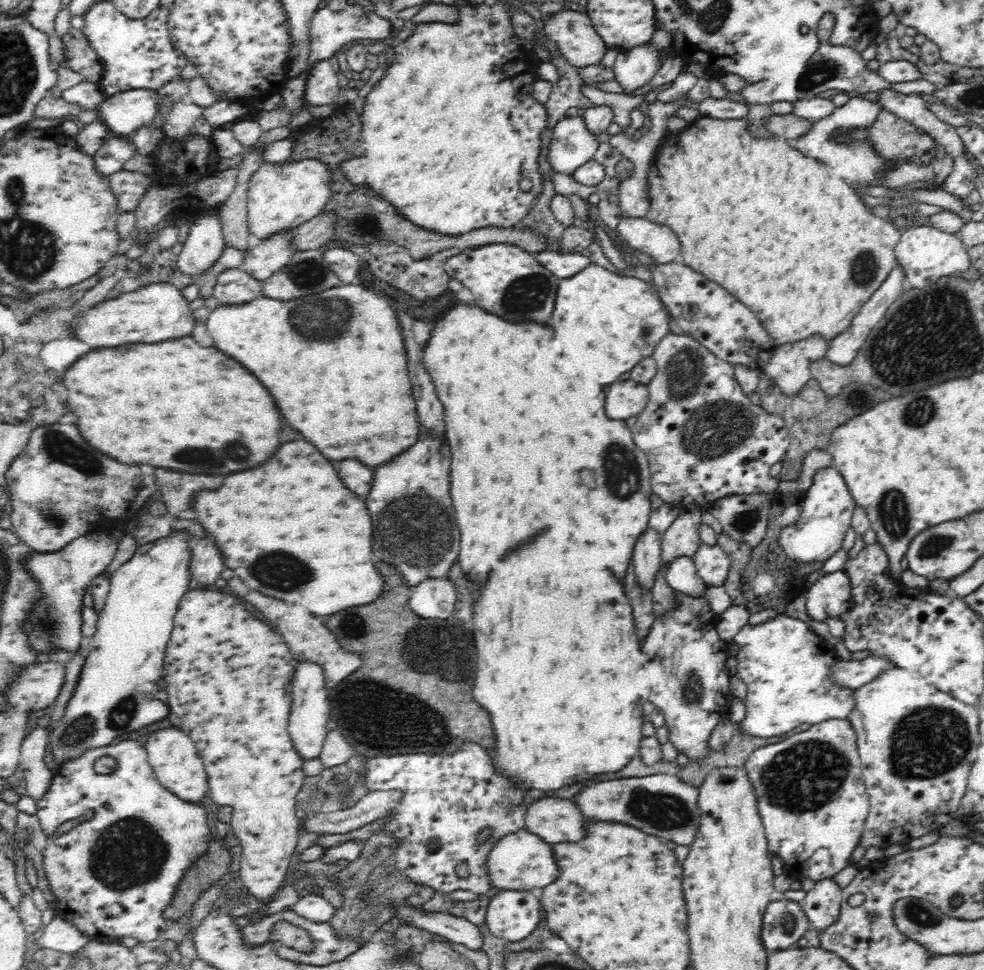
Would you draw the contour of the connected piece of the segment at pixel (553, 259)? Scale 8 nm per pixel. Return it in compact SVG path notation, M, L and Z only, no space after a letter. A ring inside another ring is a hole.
M545 250L535 253L535 256L560 278L572 276L591 263L588 256L570 251Z

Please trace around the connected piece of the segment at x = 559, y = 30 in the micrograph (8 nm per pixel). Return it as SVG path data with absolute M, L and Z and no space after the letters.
M564 10L550 15L544 32L576 67L600 64L608 54L608 41L598 33L592 17L586 13Z

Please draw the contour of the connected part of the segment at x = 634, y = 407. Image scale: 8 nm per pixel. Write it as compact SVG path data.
M632 378L626 382L616 382L610 386L608 408L610 416L616 419L629 419L636 417L646 410L650 398L648 385L642 384Z

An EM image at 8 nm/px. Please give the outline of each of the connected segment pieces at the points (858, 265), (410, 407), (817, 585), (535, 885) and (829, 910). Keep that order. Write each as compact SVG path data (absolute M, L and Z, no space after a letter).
M700 114L683 130L677 133L668 132L667 137L656 149L647 179L650 208L645 217L676 231L682 241L681 261L704 274L708 279L721 284L733 296L749 306L757 314L758 319L765 323L769 332L780 341L780 344L799 341L814 333L826 333L828 337L834 338L838 333L846 330L852 318L862 308L862 304L872 297L872 293L876 292L892 267L898 263L896 248L903 232L888 217L878 216L874 207L868 206L862 200L861 190L848 185L843 177L834 172L828 161L814 155L806 155L806 151L797 146L794 138L778 134L774 134L772 138L756 136L754 122L746 118L744 120L725 119Z
M344 284L290 300L262 294L248 302L221 303L203 312L214 344L242 360L252 372L258 372L278 396L286 420L310 442L318 444L328 458L358 456L374 460L368 464L378 464L386 456L394 456L398 448L406 448L418 434L418 412L406 372L406 350L394 309L384 298L370 294L362 286Z
M843 571L826 573L808 588L808 609L810 609L810 615L824 620L830 616L838 618L839 612L849 605L849 598L850 583L846 573Z
M525 827L502 836L486 853L485 871L492 887L498 890L539 891L558 876L558 866L552 856L552 846L531 834Z
M834 877L815 882L815 885L807 891L799 905L814 928L820 930L834 922L841 909L842 891L840 881Z

